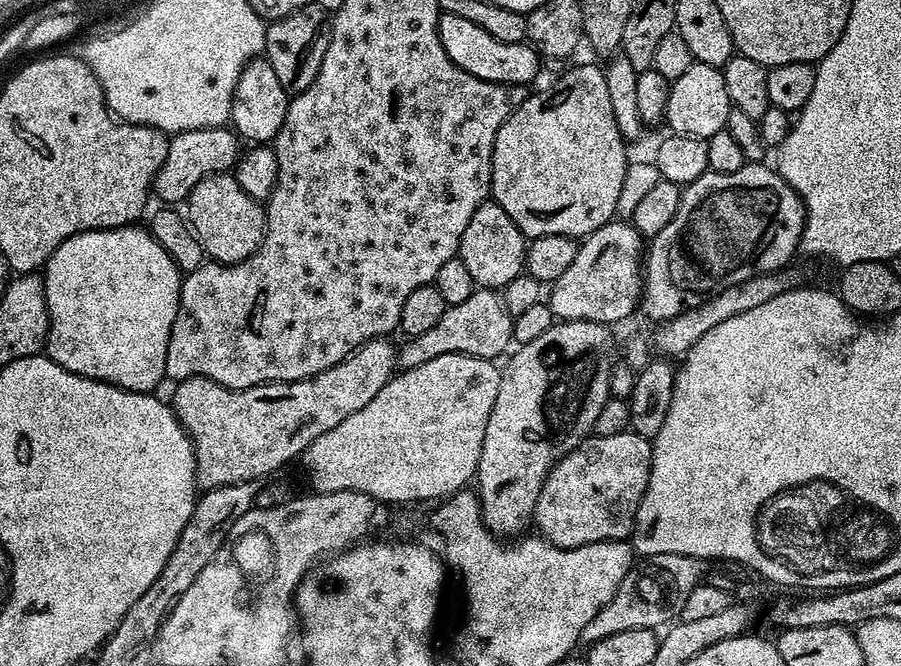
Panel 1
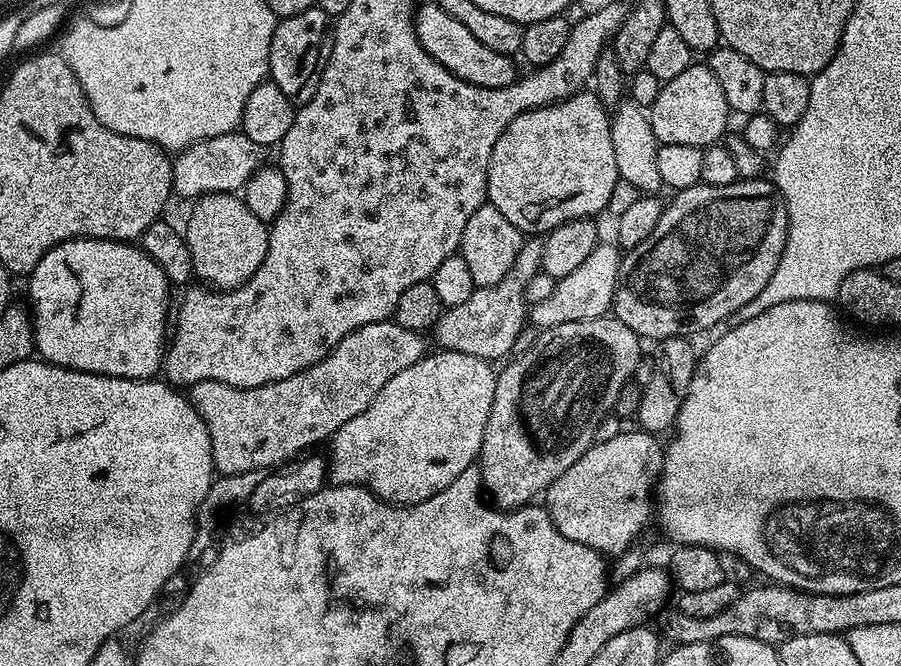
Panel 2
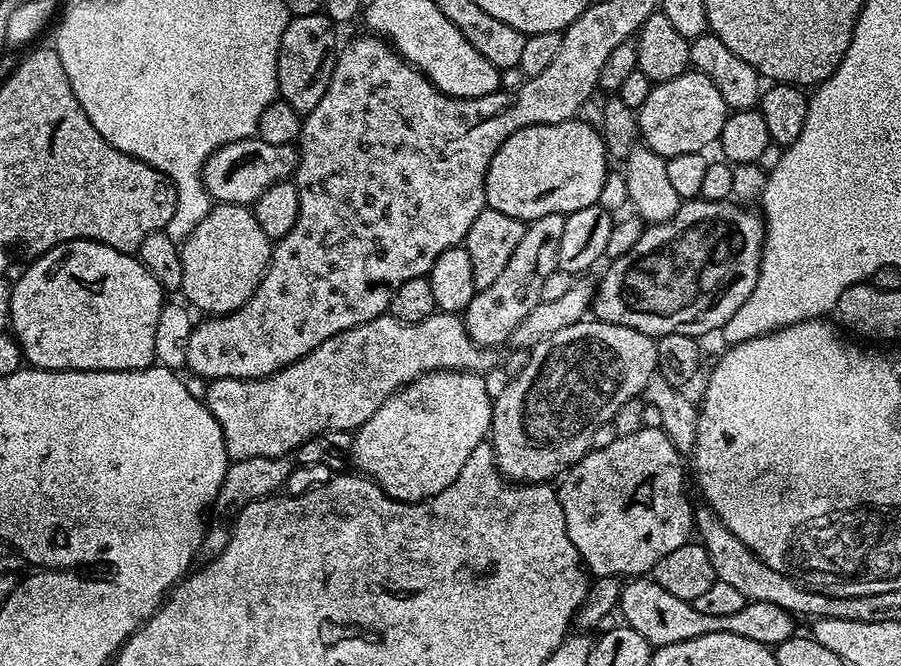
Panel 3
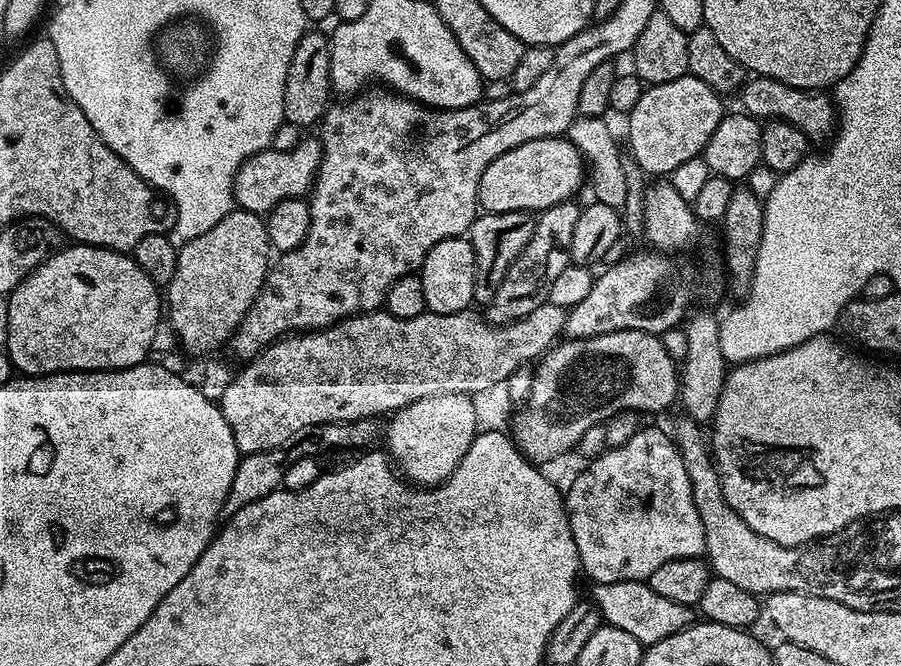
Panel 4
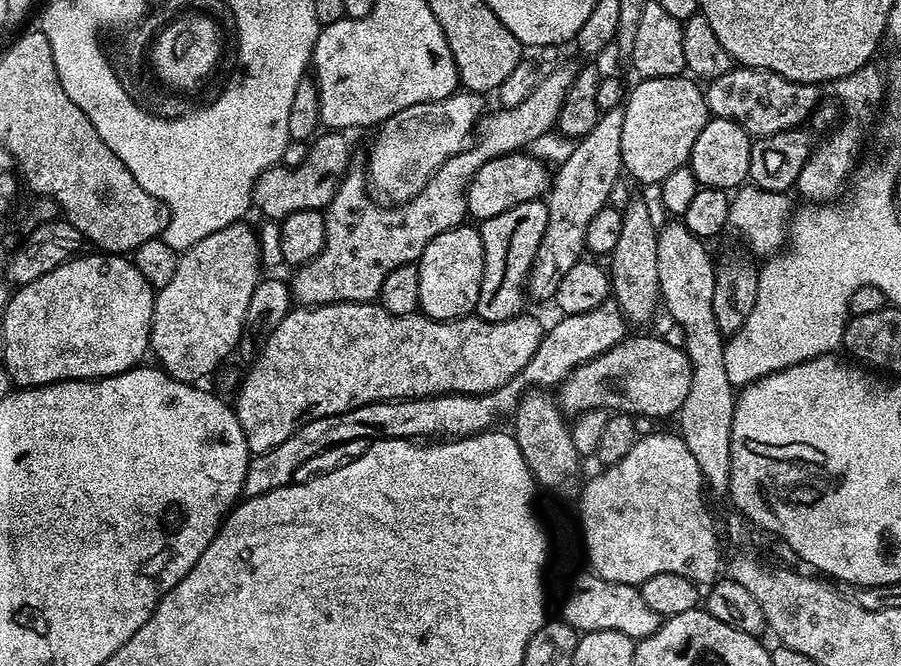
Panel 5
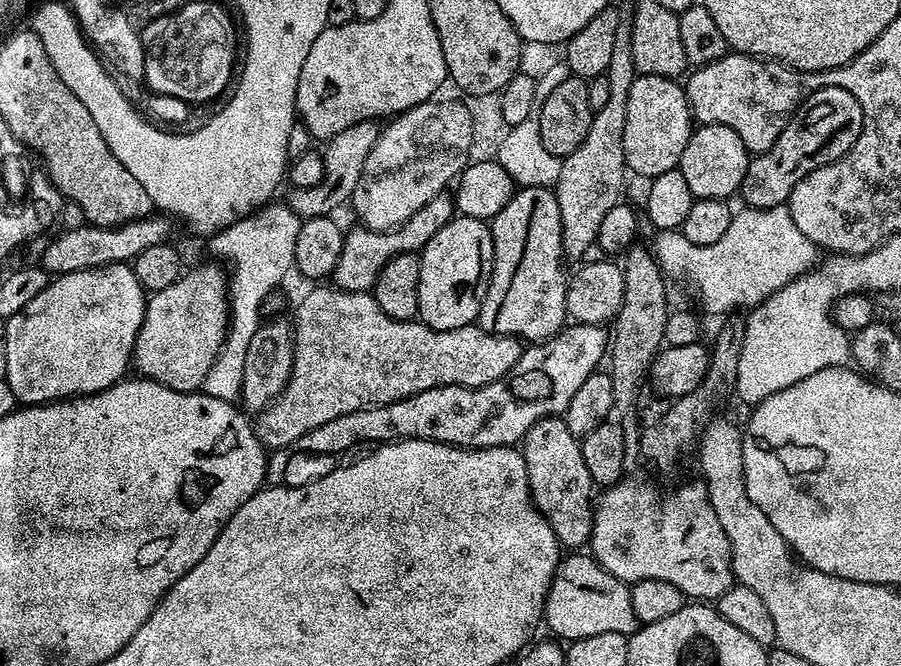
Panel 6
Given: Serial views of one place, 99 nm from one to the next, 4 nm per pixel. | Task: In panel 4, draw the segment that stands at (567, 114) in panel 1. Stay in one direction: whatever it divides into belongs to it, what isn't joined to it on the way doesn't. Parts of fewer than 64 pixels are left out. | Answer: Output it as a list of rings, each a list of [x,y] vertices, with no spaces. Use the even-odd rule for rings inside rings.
[[[564,136],[538,138],[530,142],[522,142],[514,146],[514,150],[506,150],[490,166],[486,166],[486,174],[482,174],[482,182],[478,186],[479,207],[485,212],[530,212],[539,214],[546,208],[559,204],[567,204],[586,180],[586,160],[579,149]]]

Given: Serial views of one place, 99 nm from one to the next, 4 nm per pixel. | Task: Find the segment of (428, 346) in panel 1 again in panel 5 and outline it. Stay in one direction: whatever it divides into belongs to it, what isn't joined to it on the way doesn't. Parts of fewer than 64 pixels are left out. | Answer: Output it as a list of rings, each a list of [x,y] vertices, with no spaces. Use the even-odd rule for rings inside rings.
[[[623,107],[601,114],[594,130],[586,134],[573,147],[570,158],[555,169],[546,196],[548,217],[546,234],[538,246],[538,254],[528,275],[526,292],[536,300],[551,301],[555,297],[562,277],[585,255],[586,230],[598,214],[609,207],[610,190],[622,176],[622,118]]]

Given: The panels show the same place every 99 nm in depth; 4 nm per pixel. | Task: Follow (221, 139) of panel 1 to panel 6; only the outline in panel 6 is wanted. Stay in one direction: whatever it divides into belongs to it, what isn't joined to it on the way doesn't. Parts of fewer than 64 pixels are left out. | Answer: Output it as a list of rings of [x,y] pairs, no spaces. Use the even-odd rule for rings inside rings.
[[[363,120],[346,130],[342,134],[332,137],[327,141],[323,149],[324,157],[324,177],[317,185],[309,188],[291,189],[291,193],[286,198],[286,205],[296,216],[307,218],[310,216],[332,216],[335,208],[340,208],[349,203],[352,199],[352,192],[358,186],[359,176],[366,166],[366,160],[374,148],[376,139],[380,136],[381,129],[373,121]]]

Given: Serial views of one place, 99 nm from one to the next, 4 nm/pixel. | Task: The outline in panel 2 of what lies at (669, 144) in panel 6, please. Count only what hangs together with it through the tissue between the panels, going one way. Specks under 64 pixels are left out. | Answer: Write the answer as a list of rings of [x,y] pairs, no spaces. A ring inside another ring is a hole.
[[[694,62],[689,68],[682,70],[678,78],[663,81],[658,98],[652,103],[648,113],[657,145],[673,144],[703,149],[717,143],[729,131],[728,116],[730,117],[730,109],[726,94],[722,94],[718,78],[714,78],[704,62]]]

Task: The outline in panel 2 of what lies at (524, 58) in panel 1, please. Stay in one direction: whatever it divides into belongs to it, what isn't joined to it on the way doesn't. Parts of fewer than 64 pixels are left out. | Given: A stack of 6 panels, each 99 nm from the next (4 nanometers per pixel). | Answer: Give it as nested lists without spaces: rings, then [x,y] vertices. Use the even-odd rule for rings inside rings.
[[[439,3],[424,4],[421,8],[419,5],[415,9],[414,19],[416,37],[418,42],[422,42],[426,54],[442,62],[442,66],[446,66],[446,70],[450,70],[458,78],[474,86],[486,86],[487,88],[510,86],[517,80],[518,71],[516,72],[515,64],[517,61],[513,57],[498,54],[498,50],[490,50],[490,46],[482,46],[482,42],[478,42],[478,38],[474,38],[474,34],[470,34],[470,30],[466,30],[462,22],[450,18],[450,14],[446,14],[446,10],[442,10]]]

